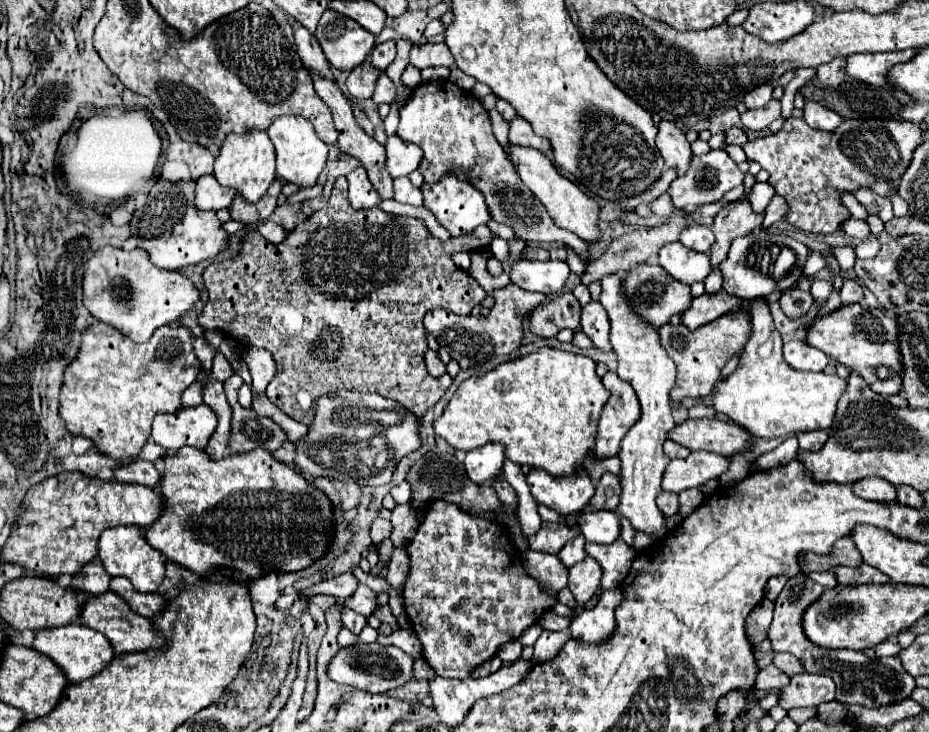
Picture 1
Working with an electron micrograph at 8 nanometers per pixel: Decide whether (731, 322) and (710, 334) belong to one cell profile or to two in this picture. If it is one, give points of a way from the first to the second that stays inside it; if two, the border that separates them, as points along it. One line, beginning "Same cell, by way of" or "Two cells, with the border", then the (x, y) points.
Same cell, by way of (721, 329)

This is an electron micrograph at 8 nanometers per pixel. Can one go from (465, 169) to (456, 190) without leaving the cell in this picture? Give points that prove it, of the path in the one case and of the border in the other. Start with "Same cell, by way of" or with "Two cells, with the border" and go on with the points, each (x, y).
Two cells, with the border (425, 182), (436, 184), (442, 177), (451, 174), (462, 181), (467, 181), (472, 187), (482, 192), (491, 220)

